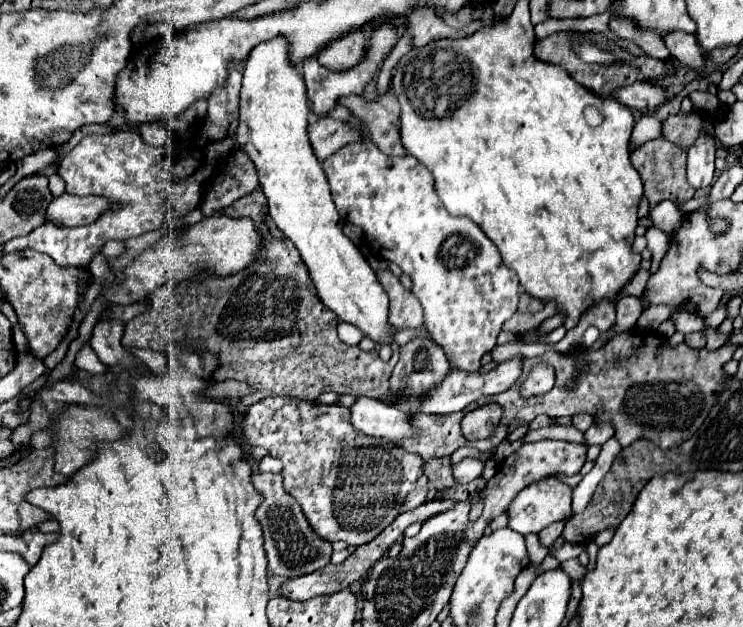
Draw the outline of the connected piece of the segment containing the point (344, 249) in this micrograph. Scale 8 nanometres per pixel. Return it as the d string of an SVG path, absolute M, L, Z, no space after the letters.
M276 37L276 39L264 41L262 45L256 45L256 49L252 49L244 65L236 147L242 149L252 159L258 179L260 179L260 187L268 199L270 217L274 219L276 227L284 233L284 237L288 237L300 251L300 257L308 267L310 279L316 287L320 301L328 309L332 309L340 317L340 321L346 321L358 327L364 333L364 337L372 339L378 345L392 345L396 327L388 323L388 295L384 293L382 285L376 279L376 273L372 271L364 255L342 233L342 221L340 221L340 215L336 213L326 175L308 141L308 113L310 109L308 109L306 85L300 77L298 67L294 67L288 59L288 41L284 37Z

